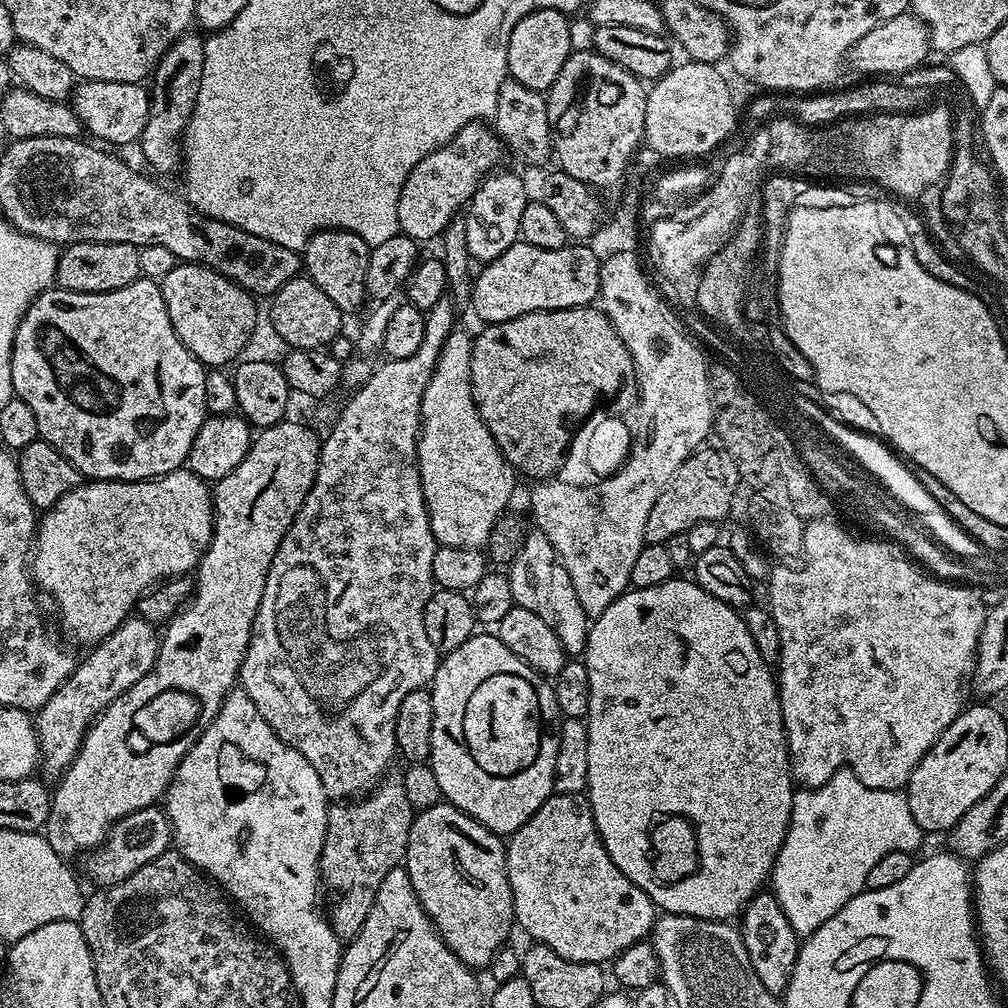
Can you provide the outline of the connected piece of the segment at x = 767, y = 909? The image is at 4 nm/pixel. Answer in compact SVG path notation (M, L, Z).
M761 890L753 896L739 917L738 931L746 946L750 966L754 966L754 974L758 974L758 982L762 982L768 992L784 993L796 965L796 956L800 953L801 941L771 891Z

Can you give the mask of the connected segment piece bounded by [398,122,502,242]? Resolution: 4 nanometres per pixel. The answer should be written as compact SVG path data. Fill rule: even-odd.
M473 122L462 126L454 138L438 150L426 154L406 178L398 198L400 231L410 239L435 241L444 227L467 205L476 187L497 167L502 141L487 123Z

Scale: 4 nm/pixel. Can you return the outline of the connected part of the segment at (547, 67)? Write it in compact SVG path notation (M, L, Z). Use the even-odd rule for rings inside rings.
M534 10L526 14L510 34L508 43L508 76L536 92L547 93L558 70L574 51L569 17L558 10Z

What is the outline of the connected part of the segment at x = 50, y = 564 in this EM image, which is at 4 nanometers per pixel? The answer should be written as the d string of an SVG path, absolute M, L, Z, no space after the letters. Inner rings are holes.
M181 466L174 472L168 472L164 476L157 476L155 480L93 480L82 482L79 487L68 492L59 500L55 508L49 508L39 517L38 531L34 537L36 544L36 561L31 561L30 568L36 571L35 583L41 593L49 592L54 599L60 603L60 612L64 617L60 624L64 627L64 632L72 640L77 640L80 644L95 646L101 640L111 636L122 622L133 615L136 604L141 596L153 587L157 582L163 582L173 576L186 576L200 563L200 558L204 551L208 549L208 543L212 540L212 492L209 485L198 479L198 477L188 471L187 467Z

